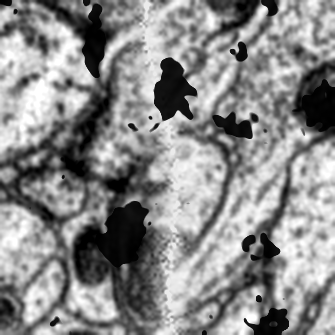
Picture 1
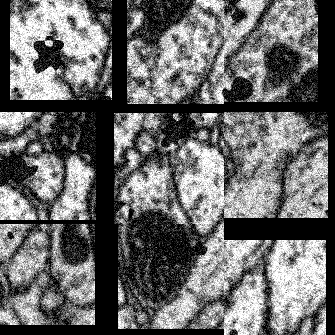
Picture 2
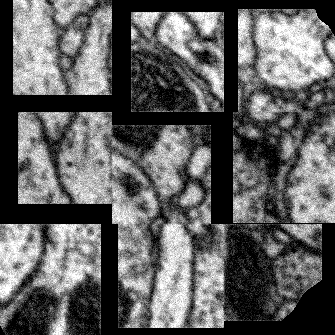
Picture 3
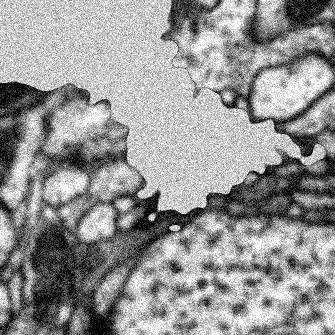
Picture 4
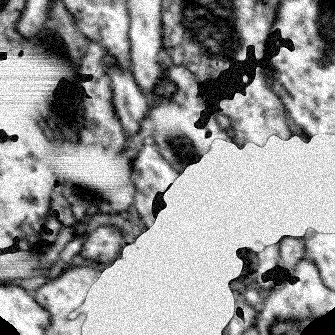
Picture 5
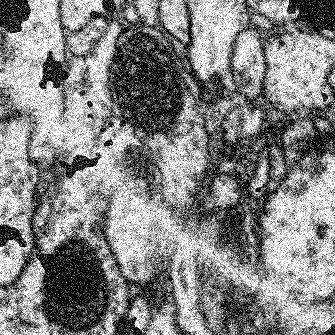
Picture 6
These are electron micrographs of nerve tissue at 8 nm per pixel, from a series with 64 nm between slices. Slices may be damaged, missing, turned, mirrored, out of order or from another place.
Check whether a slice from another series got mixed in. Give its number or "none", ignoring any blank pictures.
4

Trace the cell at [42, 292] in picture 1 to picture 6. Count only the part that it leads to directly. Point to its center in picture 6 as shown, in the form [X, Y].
[249, 71]

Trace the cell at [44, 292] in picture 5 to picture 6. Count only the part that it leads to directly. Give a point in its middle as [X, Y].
[297, 64]

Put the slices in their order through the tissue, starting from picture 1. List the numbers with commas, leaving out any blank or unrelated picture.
1, 2, 3, 5, 6

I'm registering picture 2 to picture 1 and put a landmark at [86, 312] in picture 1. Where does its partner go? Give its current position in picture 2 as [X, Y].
[69, 289]

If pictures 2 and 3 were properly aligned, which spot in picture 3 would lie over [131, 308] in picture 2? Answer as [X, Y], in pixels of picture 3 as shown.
[148, 31]

